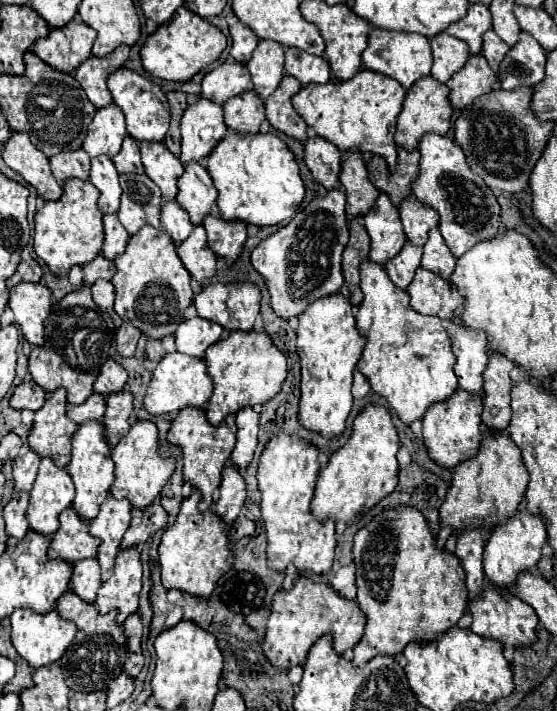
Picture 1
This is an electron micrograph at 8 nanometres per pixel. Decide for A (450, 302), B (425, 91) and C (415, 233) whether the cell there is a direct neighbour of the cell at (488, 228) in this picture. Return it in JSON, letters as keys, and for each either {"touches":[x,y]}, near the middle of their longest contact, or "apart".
{"A":"apart","B":{"touches":[428,133]},"C":{"touches":[429,207]}}

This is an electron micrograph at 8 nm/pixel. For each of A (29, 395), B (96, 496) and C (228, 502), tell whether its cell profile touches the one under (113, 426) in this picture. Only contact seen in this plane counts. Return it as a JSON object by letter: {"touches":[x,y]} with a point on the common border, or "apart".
{"A":"apart","B":{"touches":[104,435]},"C":"apart"}

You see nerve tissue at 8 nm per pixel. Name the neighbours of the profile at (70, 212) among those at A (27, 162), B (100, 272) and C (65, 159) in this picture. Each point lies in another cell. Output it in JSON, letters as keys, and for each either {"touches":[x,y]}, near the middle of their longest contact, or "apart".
{"A":{"touches":[60,195]},"B":{"touches":[92,259]},"C":{"touches":[75,178]}}

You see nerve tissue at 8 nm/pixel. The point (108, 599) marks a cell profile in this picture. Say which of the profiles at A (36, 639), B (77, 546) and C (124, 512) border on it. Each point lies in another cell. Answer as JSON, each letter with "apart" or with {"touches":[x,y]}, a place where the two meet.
{"A":"apart","B":"apart","C":{"touches":[112,567]}}

